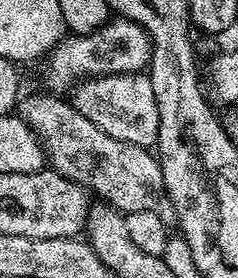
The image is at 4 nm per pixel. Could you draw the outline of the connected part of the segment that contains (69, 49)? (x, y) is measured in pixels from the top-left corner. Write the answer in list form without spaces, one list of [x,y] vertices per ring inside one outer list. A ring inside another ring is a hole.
[[[112,17],[106,25],[89,35],[69,34],[48,52],[43,60],[43,90],[48,93],[68,93],[83,80],[97,79],[99,75],[135,75],[143,72],[151,62],[152,39],[146,29],[129,19]]]

